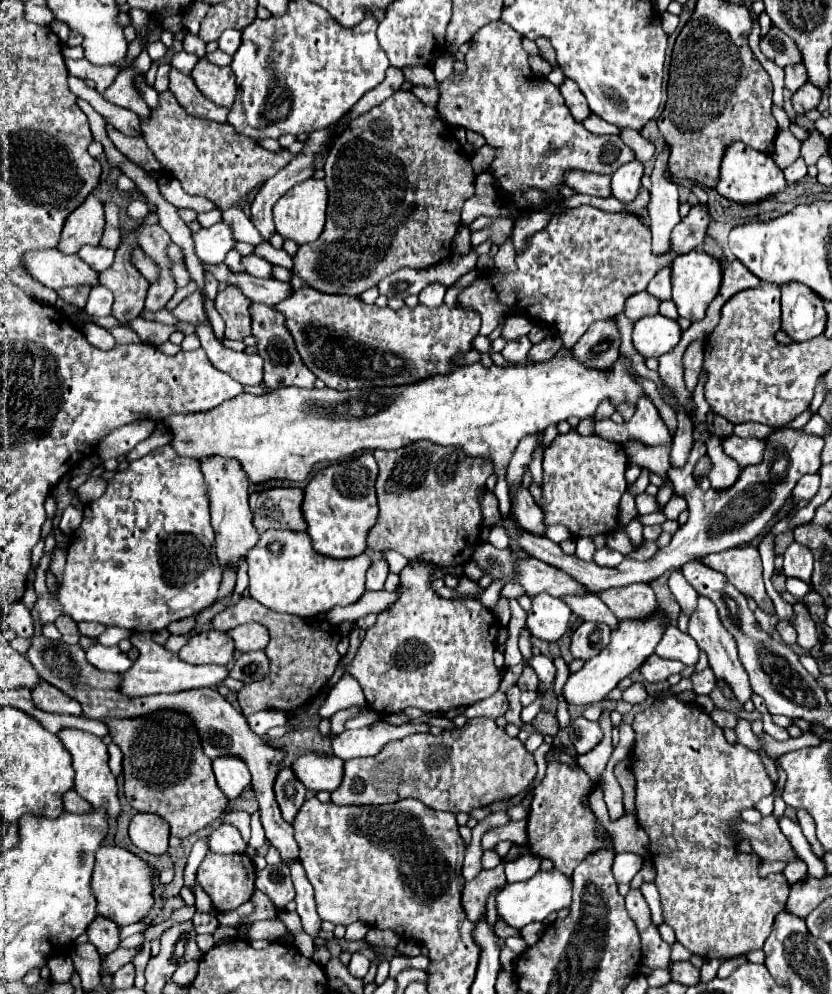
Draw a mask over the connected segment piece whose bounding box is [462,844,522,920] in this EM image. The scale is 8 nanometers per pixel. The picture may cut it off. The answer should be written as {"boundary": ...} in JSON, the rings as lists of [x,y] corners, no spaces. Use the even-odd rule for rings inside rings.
{"boundary":[[[513,844],[496,868],[482,870],[472,882],[466,882],[464,892],[462,892],[462,904],[464,904],[468,920],[486,918],[486,900],[494,890],[504,888],[504,884],[506,884],[506,876],[504,876],[505,864],[508,859],[516,859],[520,855],[521,848],[521,846]]]}

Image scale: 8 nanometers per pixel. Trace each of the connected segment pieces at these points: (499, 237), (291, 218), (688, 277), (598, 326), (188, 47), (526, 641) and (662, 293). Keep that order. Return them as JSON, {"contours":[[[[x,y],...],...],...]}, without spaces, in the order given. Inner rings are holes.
{"contours":[[[[496,218],[488,228],[472,232],[472,244],[478,246],[484,240],[491,240],[493,245],[501,246],[511,235],[513,228],[512,222],[504,218]]],[[[308,178],[302,184],[296,184],[294,188],[290,188],[276,204],[274,204],[274,224],[276,224],[276,232],[282,238],[294,240],[296,244],[310,244],[314,242],[322,228],[324,228],[324,220],[326,220],[326,202],[328,202],[328,192],[322,180],[314,180]]],[[[692,250],[688,254],[680,254],[672,262],[672,302],[676,304],[678,314],[682,318],[688,318],[690,322],[700,322],[704,318],[704,312],[716,298],[720,284],[722,284],[722,266],[714,256],[706,252]]],[[[606,318],[594,322],[588,332],[574,344],[572,352],[576,352],[578,360],[592,368],[610,368],[614,360],[620,356],[620,330],[616,318]]],[[[186,34],[186,38],[184,38],[184,50],[186,52],[190,52],[190,54],[196,54],[198,58],[200,56],[204,56],[206,54],[206,44],[204,44],[204,40],[200,40],[196,34]]],[[[524,630],[522,636],[520,636],[520,652],[522,652],[522,656],[524,656],[522,664],[528,666],[528,664],[530,664],[530,658],[534,656],[534,654],[532,654],[532,644],[530,644],[530,632],[528,632],[528,630]]],[[[664,268],[664,272],[658,272],[650,280],[648,292],[658,300],[670,300],[670,268]]]]}

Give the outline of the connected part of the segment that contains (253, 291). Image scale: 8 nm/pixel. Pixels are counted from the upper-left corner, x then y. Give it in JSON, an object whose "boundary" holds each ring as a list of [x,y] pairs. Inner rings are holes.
{"boundary":[[[202,264],[202,266],[204,274],[214,276],[218,282],[224,282],[228,286],[240,288],[242,294],[252,302],[272,306],[284,300],[284,296],[288,296],[288,292],[292,290],[288,282],[280,282],[274,278],[256,278],[246,272],[232,272],[226,264]]]}

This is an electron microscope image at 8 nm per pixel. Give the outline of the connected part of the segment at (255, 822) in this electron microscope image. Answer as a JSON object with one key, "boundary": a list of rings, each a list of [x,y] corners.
{"boundary":[[[254,812],[254,814],[252,814],[252,838],[250,838],[250,846],[252,846],[254,850],[258,850],[258,848],[264,846],[264,842],[266,842],[264,828],[262,828],[260,818],[258,818],[258,812]]]}

